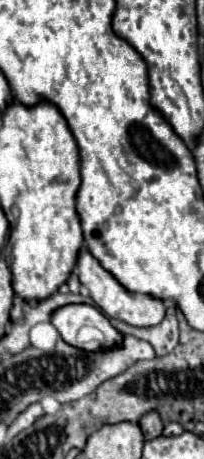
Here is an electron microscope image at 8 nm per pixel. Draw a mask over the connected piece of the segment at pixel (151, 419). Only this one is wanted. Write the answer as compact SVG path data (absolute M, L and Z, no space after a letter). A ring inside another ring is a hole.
M155 411L147 413L145 417L141 417L139 419L139 427L141 427L141 431L143 431L143 435L145 435L147 441L159 437L161 431L163 431L163 423L161 423L161 419L159 419L159 415Z

